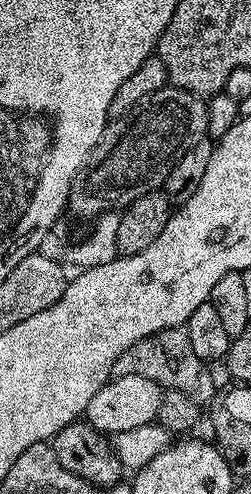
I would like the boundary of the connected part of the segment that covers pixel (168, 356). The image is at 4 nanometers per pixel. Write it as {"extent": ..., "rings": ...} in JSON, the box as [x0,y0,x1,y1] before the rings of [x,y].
{"extent":[112,328,216,404],"rings":[[[169,328],[157,332],[153,336],[145,336],[129,348],[129,352],[121,352],[117,356],[117,364],[113,364],[112,375],[121,376],[145,376],[145,380],[153,380],[164,391],[176,390],[185,392],[185,396],[195,399],[200,404],[207,404],[216,397],[215,378],[211,375],[212,367],[193,352],[189,344],[189,336],[186,329]]]}

